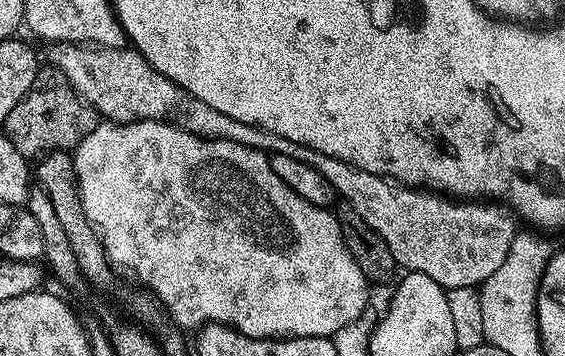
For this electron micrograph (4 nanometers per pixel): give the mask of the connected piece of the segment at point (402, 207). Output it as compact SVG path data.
M53 44L48 47L48 61L56 66L63 76L75 88L75 92L89 106L93 107L100 117L110 122L125 125L129 122L166 122L177 126L183 131L199 135L201 138L230 139L232 143L243 144L244 147L262 150L268 154L291 156L293 160L300 160L303 164L311 164L315 172L327 179L327 184L333 186L338 199L349 206L379 236L383 236L387 248L391 248L391 256L396 260L398 267L406 271L423 272L423 276L431 276L435 284L445 287L446 291L465 290L468 286L480 287L489 276L496 272L507 256L511 242L519 233L519 222L512 210L504 204L493 200L454 200L441 192L430 192L424 188L402 186L383 174L363 172L363 168L355 168L351 163L335 160L335 156L327 156L315 148L308 148L305 144L298 144L285 136L278 136L275 132L267 132L258 126L243 124L233 120L223 112L217 112L210 105L203 104L197 97L191 96L185 89L179 88L169 78L157 74L140 54L129 46L120 47L89 47L81 44Z

